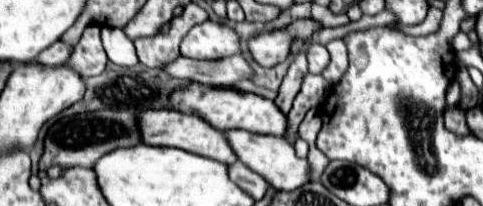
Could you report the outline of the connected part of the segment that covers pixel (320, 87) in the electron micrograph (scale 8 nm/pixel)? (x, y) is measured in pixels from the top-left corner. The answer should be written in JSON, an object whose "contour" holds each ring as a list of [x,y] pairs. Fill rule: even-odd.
{"contour":[[[307,75],[303,79],[301,91],[297,93],[293,109],[289,113],[291,119],[287,125],[287,135],[283,135],[287,141],[293,143],[299,137],[299,125],[301,125],[305,113],[313,107],[319,107],[325,101],[325,97],[329,95],[329,89],[331,89],[331,85],[321,75]]]}

